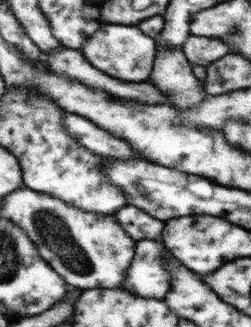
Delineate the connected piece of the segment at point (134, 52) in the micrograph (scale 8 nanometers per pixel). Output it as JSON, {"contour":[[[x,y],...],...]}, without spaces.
{"contour":[[[102,23],[100,29],[86,39],[81,52],[90,65],[106,73],[106,76],[122,81],[146,82],[149,81],[156,59],[156,40],[138,27]]]}

